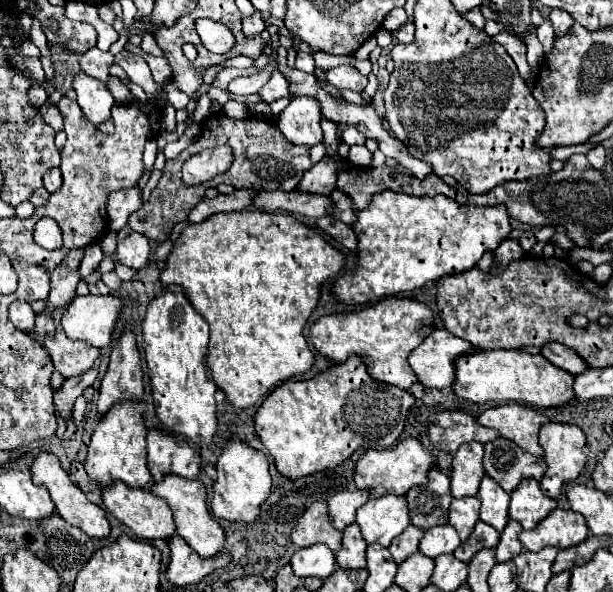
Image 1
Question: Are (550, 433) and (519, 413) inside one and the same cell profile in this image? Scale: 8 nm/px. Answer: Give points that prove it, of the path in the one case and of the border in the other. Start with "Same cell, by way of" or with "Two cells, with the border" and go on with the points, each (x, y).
Two cells, with the border (544, 457), (544, 450), (543, 447), (539, 444), (538, 435), (540, 429), (545, 424), (548, 424), (550, 421)

